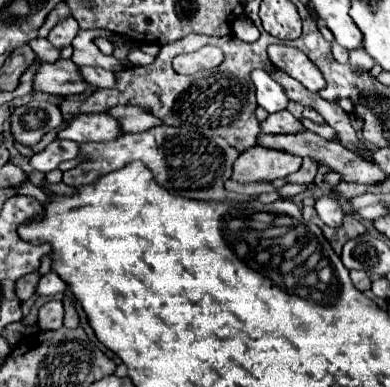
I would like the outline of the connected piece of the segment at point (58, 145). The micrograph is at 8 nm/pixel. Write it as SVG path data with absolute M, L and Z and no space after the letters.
M57 138L57 140L51 142L43 152L33 154L33 156L29 158L29 164L31 164L35 170L39 170L39 172L51 172L51 170L55 170L63 160L75 158L77 152L79 152L79 146L77 146L75 142L71 142L71 140L59 140L59 138Z

